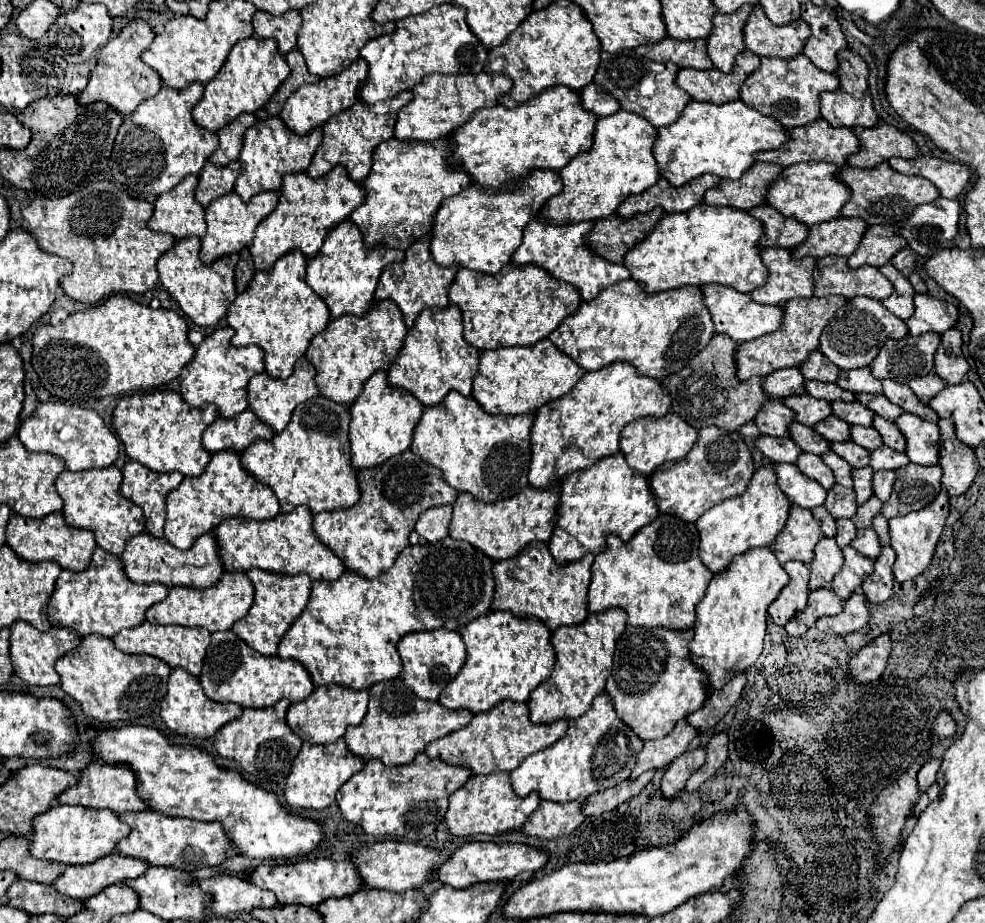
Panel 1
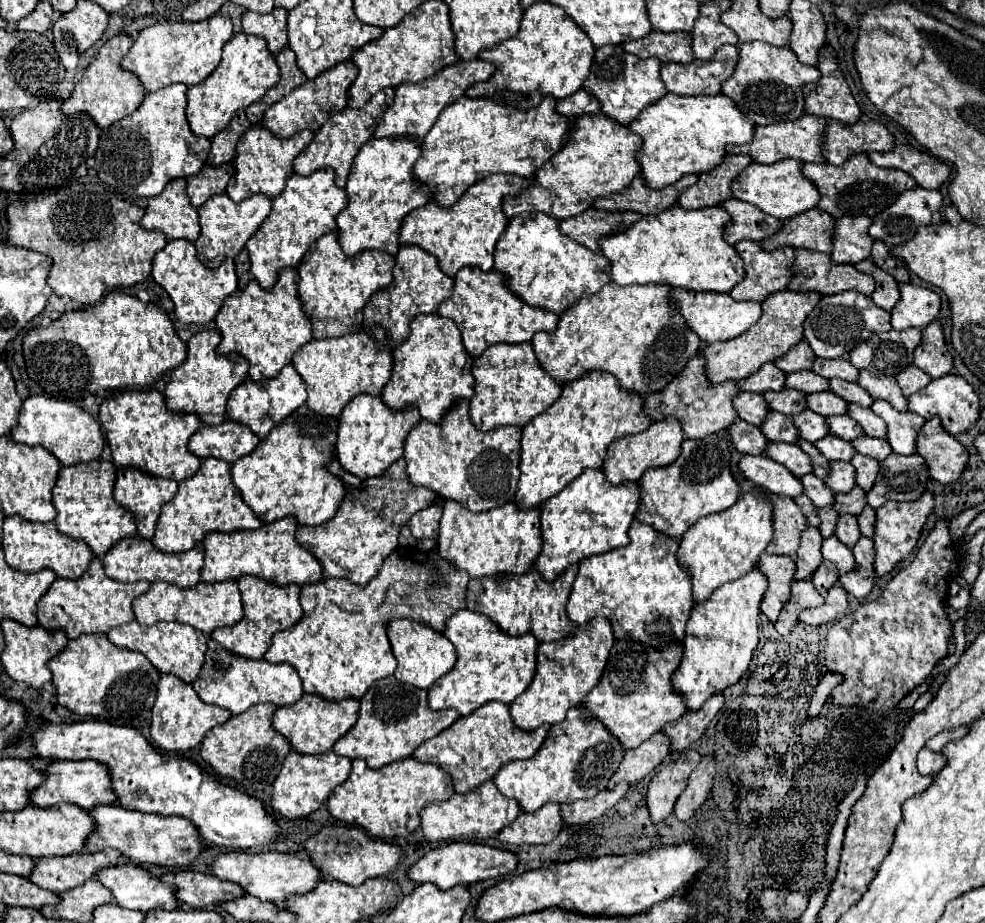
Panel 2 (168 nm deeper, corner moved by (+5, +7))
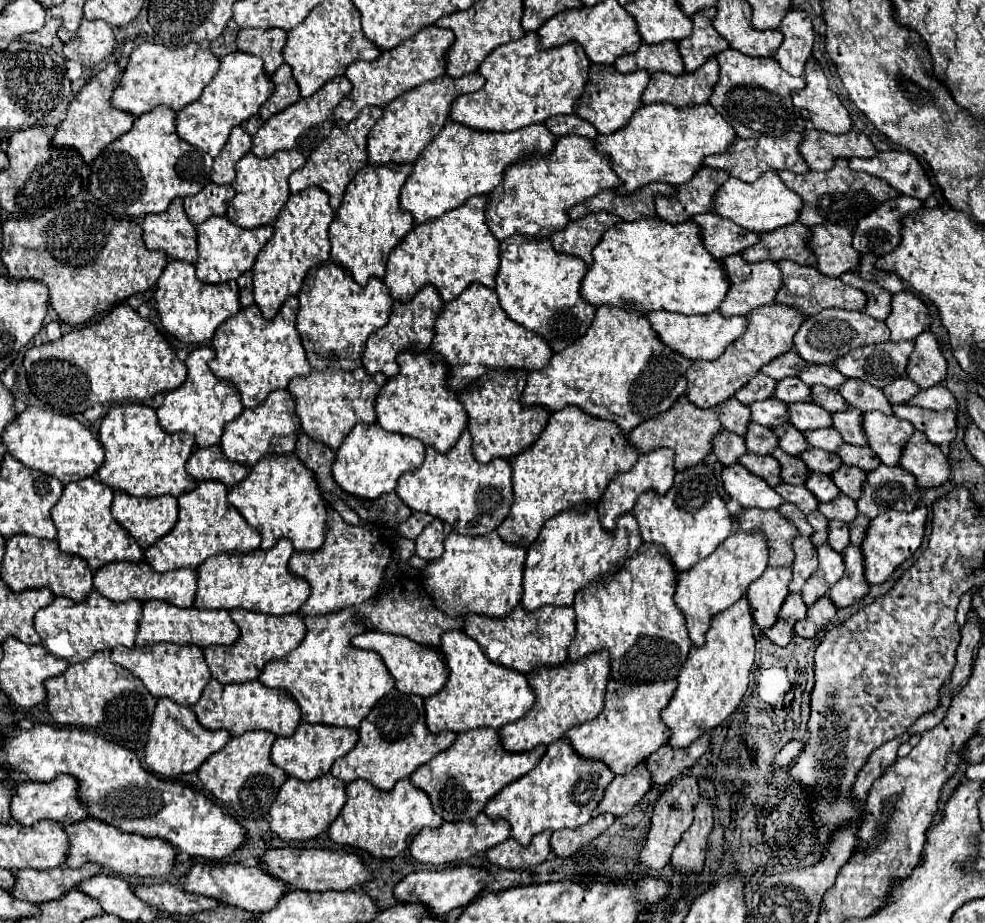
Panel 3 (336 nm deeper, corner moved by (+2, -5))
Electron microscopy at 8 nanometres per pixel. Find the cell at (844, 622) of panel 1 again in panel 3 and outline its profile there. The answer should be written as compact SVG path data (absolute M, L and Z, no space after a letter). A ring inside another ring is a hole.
M823 596L823 598L819 598L815 604L811 604L807 608L807 616L795 624L793 632L797 636L803 636L803 638L813 638L819 630L825 628L825 624L835 614L837 614L837 608L833 606L833 602L827 596Z

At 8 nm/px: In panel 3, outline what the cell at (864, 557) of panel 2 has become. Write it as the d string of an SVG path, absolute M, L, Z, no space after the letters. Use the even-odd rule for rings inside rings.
M847 546L843 550L845 562L845 576L829 588L829 598L835 602L837 608L851 606L855 600L863 598L869 590L867 580L863 578L863 558L857 546Z

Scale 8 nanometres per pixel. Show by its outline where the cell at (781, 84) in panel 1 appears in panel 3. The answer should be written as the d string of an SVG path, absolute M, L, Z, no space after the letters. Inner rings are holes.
M723 50L717 56L719 80L707 100L737 132L739 138L783 136L793 130L793 104L791 90L803 88L803 78L787 74L773 58L753 58L737 50Z

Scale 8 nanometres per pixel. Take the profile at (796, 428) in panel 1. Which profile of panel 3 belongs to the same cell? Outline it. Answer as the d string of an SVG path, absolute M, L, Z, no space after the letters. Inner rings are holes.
M749 424L743 440L747 444L747 452L753 454L769 454L775 448L775 434L759 424Z

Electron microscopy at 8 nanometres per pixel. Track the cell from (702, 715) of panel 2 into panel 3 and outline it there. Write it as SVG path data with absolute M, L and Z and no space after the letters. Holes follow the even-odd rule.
M703 734L693 742L687 750L671 750L669 746L661 746L655 754L651 754L645 762L651 772L651 782L655 786L665 786L679 778L687 768L695 766L695 762L705 754L709 748L709 734Z

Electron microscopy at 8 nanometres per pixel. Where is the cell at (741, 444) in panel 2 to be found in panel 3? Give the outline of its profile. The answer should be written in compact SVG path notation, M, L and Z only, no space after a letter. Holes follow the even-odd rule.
M719 432L713 442L711 442L711 452L719 458L719 462L723 466L731 466L735 464L743 454L747 454L745 450L745 442L741 440L741 436L733 434L733 432Z

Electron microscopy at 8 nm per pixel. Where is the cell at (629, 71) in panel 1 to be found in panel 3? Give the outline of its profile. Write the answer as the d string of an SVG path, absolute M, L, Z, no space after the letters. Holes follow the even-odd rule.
M591 64L585 90L575 104L575 114L585 122L589 122L591 126L595 126L599 134L611 134L623 128L623 124L629 122L631 114L641 106L641 94L647 88L647 82L649 82L649 74L643 70L631 74L619 74L613 66Z

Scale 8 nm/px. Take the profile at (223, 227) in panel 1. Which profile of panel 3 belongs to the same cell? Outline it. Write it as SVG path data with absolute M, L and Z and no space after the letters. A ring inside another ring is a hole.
M213 216L197 226L197 244L199 244L199 260L195 264L197 278L207 284L221 284L227 280L239 278L243 272L251 270L259 250L273 236L273 226L261 226L255 230L245 230L229 222L225 216Z

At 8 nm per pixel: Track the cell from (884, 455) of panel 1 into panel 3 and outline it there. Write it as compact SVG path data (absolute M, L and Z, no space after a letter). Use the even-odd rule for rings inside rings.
M843 444L837 450L837 456L847 464L847 466L859 466L861 470L869 472L875 470L881 462L879 458L875 458L875 454L871 454L869 446L851 446L851 444Z

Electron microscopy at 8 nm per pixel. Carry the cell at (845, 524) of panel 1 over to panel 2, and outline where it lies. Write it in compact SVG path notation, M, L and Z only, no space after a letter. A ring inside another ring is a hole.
M826 506L826 508L820 508L818 510L818 516L820 516L820 520L822 520L822 524L820 524L820 532L822 532L822 536L824 538L830 538L832 534L834 534L834 530L836 530L836 524L838 524L838 512L832 508L832 506Z

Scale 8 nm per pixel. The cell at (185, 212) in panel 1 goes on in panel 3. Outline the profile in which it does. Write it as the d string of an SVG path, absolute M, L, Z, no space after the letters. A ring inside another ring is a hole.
M175 198L163 214L145 216L141 228L149 250L163 250L173 260L197 262L197 230L185 216L181 198Z

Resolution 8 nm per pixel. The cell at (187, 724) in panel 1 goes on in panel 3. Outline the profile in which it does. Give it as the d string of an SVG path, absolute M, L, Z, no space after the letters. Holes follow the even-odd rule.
M161 698L157 700L157 706L151 718L149 740L145 746L145 762L151 772L159 774L161 778L173 780L181 774L195 772L211 754L223 750L229 738L231 736L223 734L223 730L219 730L219 734L207 734L207 730L203 730L203 726L195 722L195 714L191 708L179 706L167 698Z

